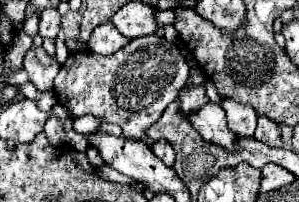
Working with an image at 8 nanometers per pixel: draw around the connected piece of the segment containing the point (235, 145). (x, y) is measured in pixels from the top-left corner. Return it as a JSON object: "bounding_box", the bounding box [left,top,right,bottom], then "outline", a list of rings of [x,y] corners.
{"bounding_box":[189,104,241,152],"outline":[[[207,104],[203,106],[203,110],[197,110],[195,114],[189,116],[189,122],[195,126],[195,130],[203,136],[203,140],[221,146],[229,152],[241,150],[239,146],[239,136],[233,134],[227,124],[225,124],[225,116],[223,116],[223,108],[219,104]]]}

